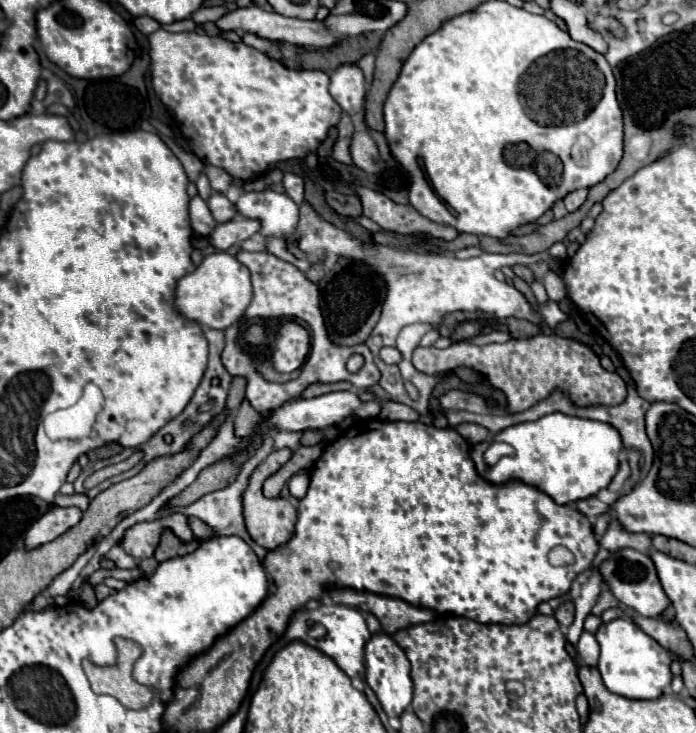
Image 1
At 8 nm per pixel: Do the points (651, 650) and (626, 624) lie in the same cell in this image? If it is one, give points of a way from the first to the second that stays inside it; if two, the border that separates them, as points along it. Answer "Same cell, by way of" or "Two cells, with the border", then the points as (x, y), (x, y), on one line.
Same cell, by way of (650, 653), (638, 645)

